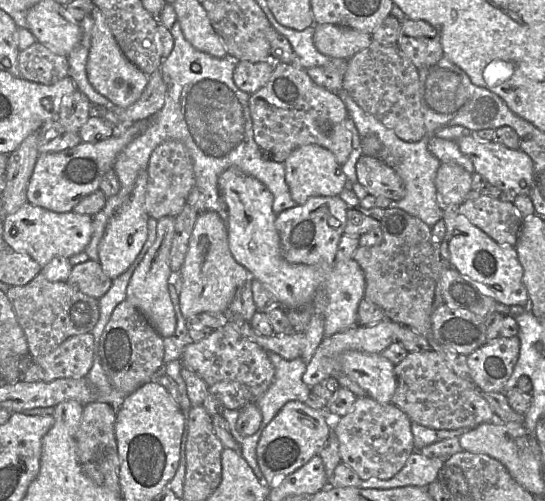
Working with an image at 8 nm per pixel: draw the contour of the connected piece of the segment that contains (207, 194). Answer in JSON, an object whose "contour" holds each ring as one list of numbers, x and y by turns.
{"contour":[[178,20,170,31,174,47,159,68,167,85,164,105,151,117,148,128,130,142,115,160,113,169,120,190,108,197,104,208,92,216,92,235,85,249,90,260,99,261,99,243,108,223,128,201,138,175,147,170,153,150,165,141,180,141,192,158,195,185,189,193,187,204,198,213,215,211,228,226,228,208,218,189,218,177,228,168,236,168,261,181,273,194,272,209,275,215,297,205,285,180,284,162,271,160,254,140,250,95,240,90,233,80,236,62,229,57,215,58,195,49,184,37]]}

